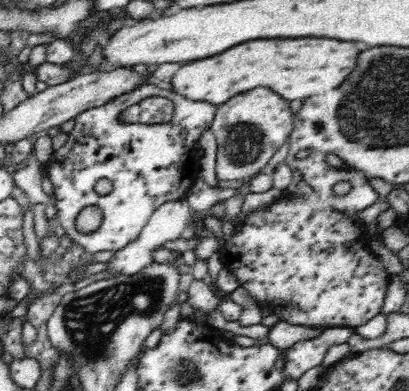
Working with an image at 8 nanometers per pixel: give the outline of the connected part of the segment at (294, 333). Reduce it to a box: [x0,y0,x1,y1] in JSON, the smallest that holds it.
[263,319,320,375]

